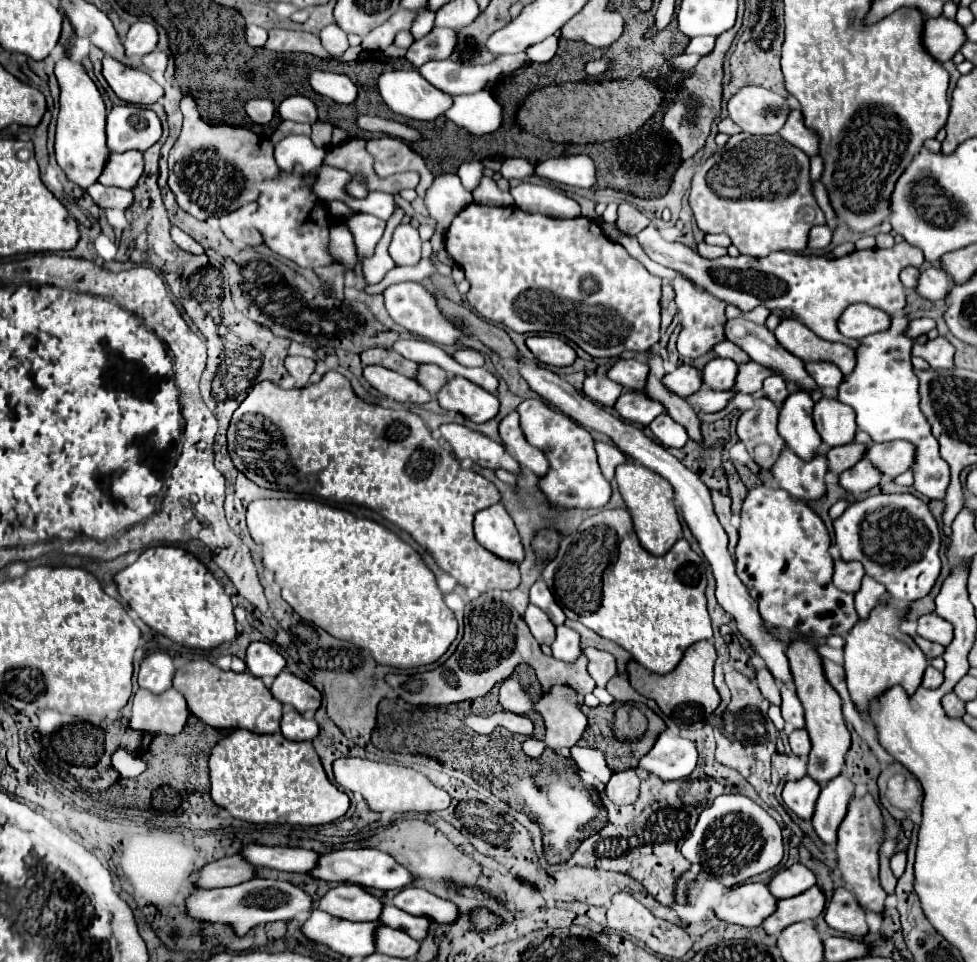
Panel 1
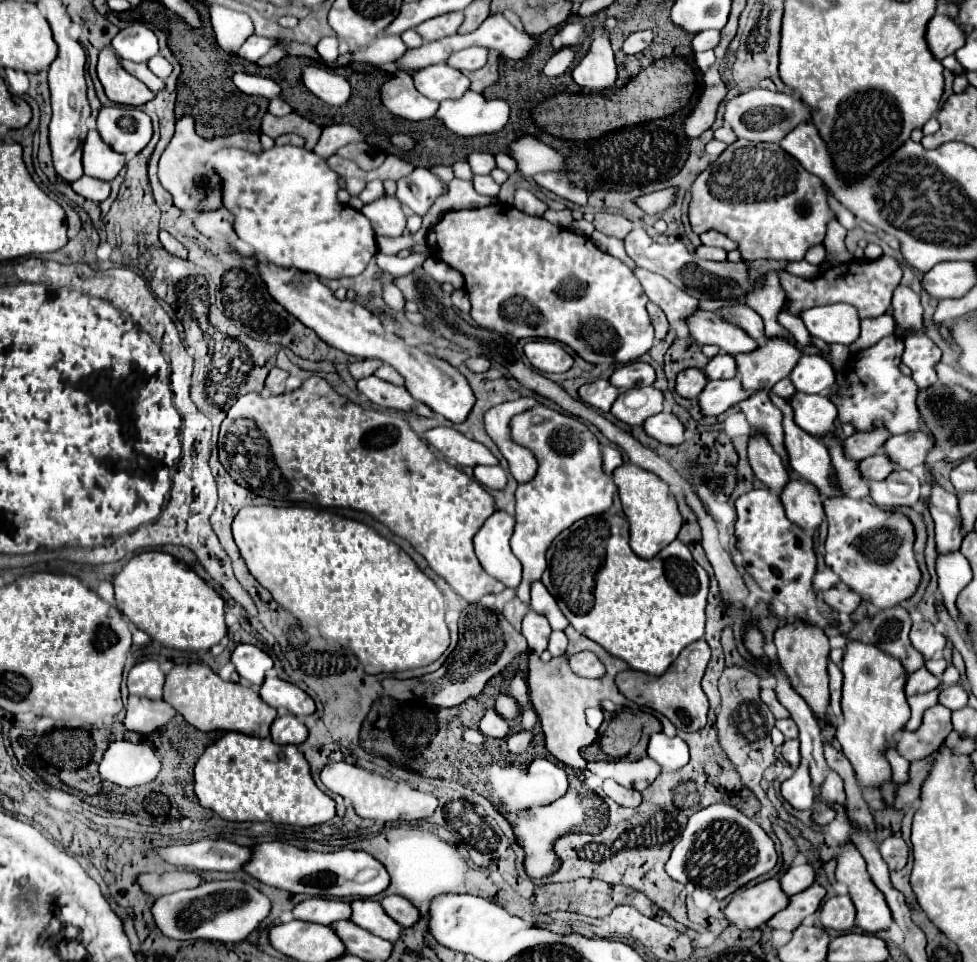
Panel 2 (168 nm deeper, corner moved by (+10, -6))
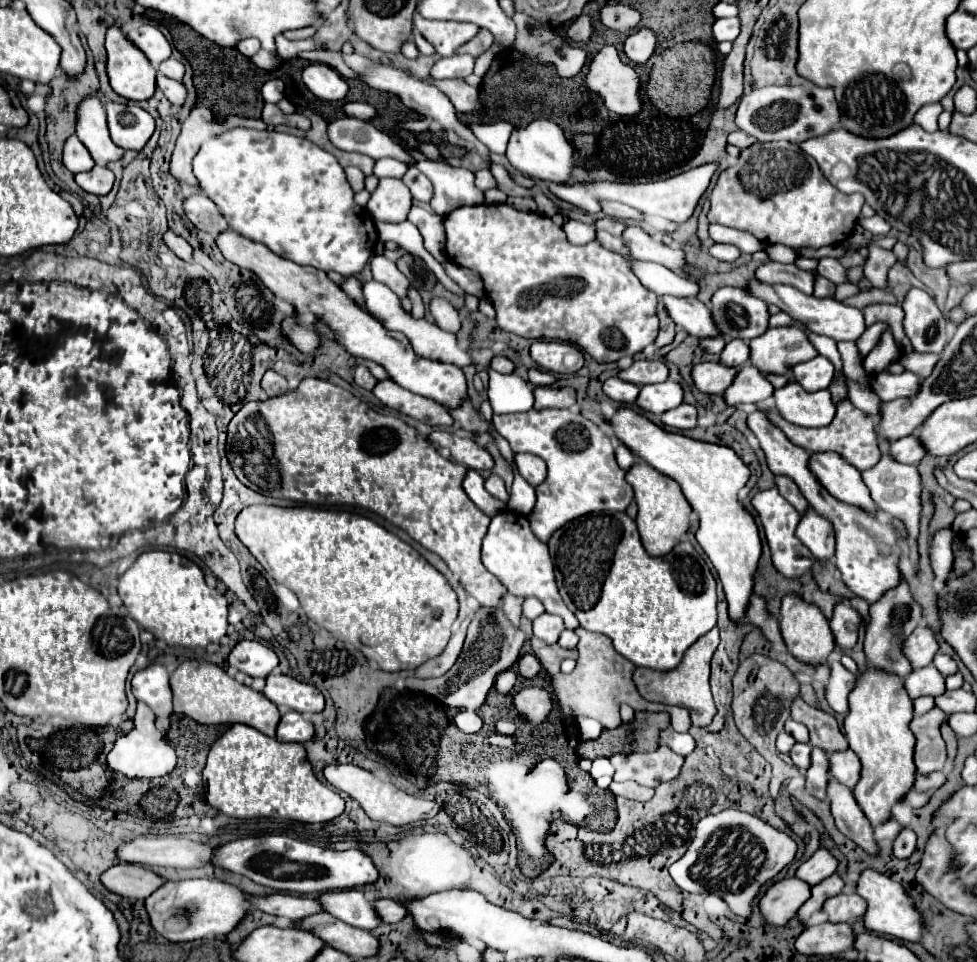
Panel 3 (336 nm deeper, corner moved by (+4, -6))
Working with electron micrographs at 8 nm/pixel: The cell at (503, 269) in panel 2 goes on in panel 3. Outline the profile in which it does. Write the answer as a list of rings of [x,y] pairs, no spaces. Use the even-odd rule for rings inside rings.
[[[508,204],[460,206],[444,218],[444,228],[448,258],[482,276],[486,296],[496,310],[502,330],[522,338],[564,340],[580,346],[598,362],[616,362],[622,356],[634,356],[654,342],[658,334],[656,294],[642,286],[620,254],[606,250],[596,240],[574,246],[566,240],[566,232],[548,216],[520,212]]]

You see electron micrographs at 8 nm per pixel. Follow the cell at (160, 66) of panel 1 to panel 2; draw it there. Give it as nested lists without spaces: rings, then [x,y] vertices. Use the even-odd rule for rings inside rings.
[[[160,54],[148,60],[148,68],[150,68],[150,72],[152,72],[152,74],[156,74],[156,76],[158,76],[158,78],[162,78],[162,80],[166,80],[166,78],[170,76],[170,72],[172,72],[170,62],[168,62],[166,58],[162,58]]]

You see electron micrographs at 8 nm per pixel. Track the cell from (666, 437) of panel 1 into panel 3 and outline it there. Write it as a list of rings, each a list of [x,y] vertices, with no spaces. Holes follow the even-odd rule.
[[[680,404],[678,408],[672,408],[672,410],[664,412],[660,418],[670,428],[690,430],[690,428],[696,426],[696,408],[692,404]]]

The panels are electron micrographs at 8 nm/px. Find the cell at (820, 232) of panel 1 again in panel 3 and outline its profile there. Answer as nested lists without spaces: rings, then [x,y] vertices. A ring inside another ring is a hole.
[[[820,258],[818,262],[818,272],[820,276],[828,278],[834,284],[844,284],[848,282],[848,274],[846,268],[836,260],[836,258]]]

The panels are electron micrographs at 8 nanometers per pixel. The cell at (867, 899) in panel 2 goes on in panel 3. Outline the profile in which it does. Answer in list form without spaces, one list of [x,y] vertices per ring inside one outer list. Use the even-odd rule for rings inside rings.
[[[864,870],[858,880],[858,894],[868,904],[864,914],[864,924],[868,930],[888,934],[906,942],[922,942],[924,918],[922,918],[922,912],[914,906],[914,900],[904,886],[890,880],[886,874],[880,874],[876,870]]]

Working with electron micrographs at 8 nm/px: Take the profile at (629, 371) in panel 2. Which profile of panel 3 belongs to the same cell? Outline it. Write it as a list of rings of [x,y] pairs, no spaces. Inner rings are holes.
[[[636,360],[628,370],[620,370],[618,378],[626,382],[634,382],[638,386],[658,384],[668,380],[668,366],[662,360]]]

